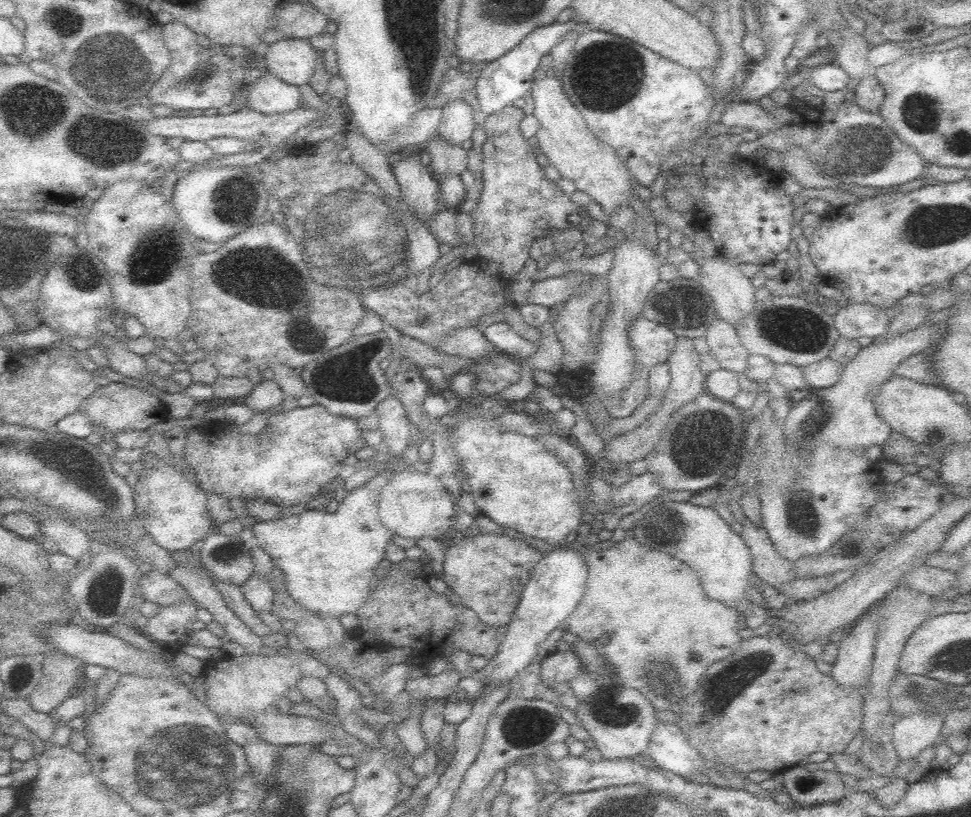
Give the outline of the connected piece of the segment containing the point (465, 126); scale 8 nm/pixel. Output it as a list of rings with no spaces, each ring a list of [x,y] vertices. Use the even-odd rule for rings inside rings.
[[[457,98],[449,100],[441,109],[442,116],[437,128],[438,134],[453,144],[462,144],[470,139],[476,130],[474,103]]]

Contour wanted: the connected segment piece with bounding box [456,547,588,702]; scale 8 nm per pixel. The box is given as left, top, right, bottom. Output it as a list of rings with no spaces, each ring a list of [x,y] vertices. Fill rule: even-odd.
[[[552,548],[534,565],[534,572],[524,585],[520,602],[516,607],[514,618],[509,622],[508,631],[498,655],[488,662],[482,671],[484,676],[471,677],[469,674],[462,677],[456,692],[457,700],[470,700],[478,698],[480,690],[489,682],[500,682],[500,679],[511,680],[513,677],[525,672],[525,668],[538,659],[538,648],[544,638],[559,628],[566,616],[570,616],[576,608],[585,591],[588,568],[582,560],[582,555],[576,549]]]

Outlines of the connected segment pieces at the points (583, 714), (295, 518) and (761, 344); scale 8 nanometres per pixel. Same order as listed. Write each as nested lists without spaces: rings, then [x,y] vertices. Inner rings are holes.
[[[577,638],[570,649],[580,661],[580,672],[570,682],[573,696],[578,700],[576,716],[579,724],[587,731],[590,741],[600,750],[602,759],[639,758],[644,755],[655,727],[656,707],[638,690],[625,686],[616,667],[602,656],[604,642],[586,642]]]
[[[381,469],[380,477],[369,479],[362,486],[355,489],[342,491],[341,498],[339,499],[340,503],[338,509],[334,513],[328,513],[325,510],[306,510],[306,508],[304,508],[300,514],[292,514],[291,516],[288,514],[283,514],[280,518],[277,518],[274,521],[257,522],[251,528],[251,531],[253,532],[253,544],[262,547],[265,552],[269,554],[273,564],[282,569],[282,572],[284,572],[284,575],[286,575],[286,589],[288,589],[288,595],[290,595],[290,597],[292,597],[296,603],[300,602],[302,606],[310,609],[310,611],[319,612],[319,614],[332,616],[333,618],[340,618],[341,615],[348,612],[356,612],[356,610],[358,610],[358,608],[364,604],[366,597],[369,595],[372,584],[378,577],[378,572],[380,572],[385,566],[385,548],[393,535],[393,533],[383,525],[383,522],[378,520],[379,511],[377,502],[379,501],[380,491],[387,481],[387,479],[382,477],[382,475],[383,472]]]
[[[800,292],[790,296],[770,294],[764,300],[756,301],[754,308],[737,322],[735,333],[750,355],[760,355],[774,363],[793,364],[799,367],[828,357],[839,337],[838,329],[834,325],[834,317],[824,311],[822,302],[810,303]]]

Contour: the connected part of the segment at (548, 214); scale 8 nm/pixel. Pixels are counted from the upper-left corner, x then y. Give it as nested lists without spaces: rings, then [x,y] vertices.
[[[516,104],[506,105],[488,115],[483,122],[483,129],[487,135],[487,141],[481,149],[484,158],[479,168],[483,170],[483,183],[479,187],[482,195],[479,197],[476,209],[470,212],[473,221],[474,246],[478,250],[478,256],[490,260],[497,265],[497,271],[504,278],[514,279],[526,264],[529,258],[529,250],[532,242],[539,237],[551,237],[559,230],[573,228],[570,224],[570,216],[577,214],[582,221],[577,225],[581,232],[593,220],[586,207],[578,207],[571,202],[570,196],[566,196],[555,182],[548,180],[543,168],[540,168],[536,160],[534,147],[524,139],[519,129],[521,120],[525,117],[523,109]]]

